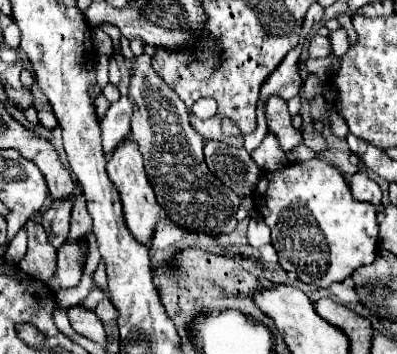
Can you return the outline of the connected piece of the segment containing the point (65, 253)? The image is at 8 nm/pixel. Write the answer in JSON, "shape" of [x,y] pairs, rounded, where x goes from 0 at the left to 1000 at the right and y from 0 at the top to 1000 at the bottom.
{"shape":[[[199,675],[189,681],[164,681],[149,709],[144,709],[144,782],[134,782],[128,794],[118,794],[123,816],[134,816],[134,828],[144,828],[149,816],[164,811],[189,811],[204,788],[209,771],[209,749],[214,749],[214,709],[204,703],[209,686]]]}

